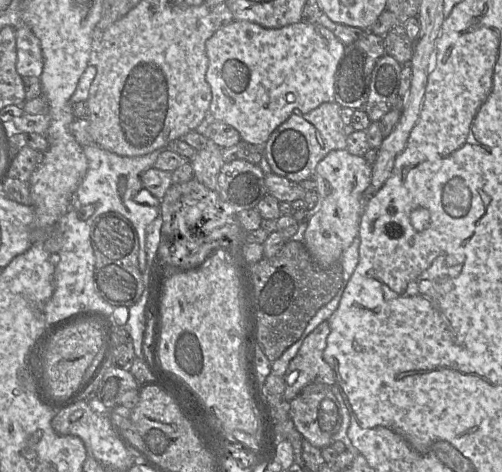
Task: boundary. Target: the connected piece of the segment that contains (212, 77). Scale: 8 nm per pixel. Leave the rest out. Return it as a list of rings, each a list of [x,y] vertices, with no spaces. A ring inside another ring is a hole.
[[[234,20],[220,27],[206,41],[208,69],[206,81],[211,87],[210,120],[234,127],[242,141],[264,146],[271,133],[292,113],[307,114],[323,103],[335,101],[335,80],[345,45],[332,31],[319,23],[303,21],[281,28],[265,28],[246,20]]]

